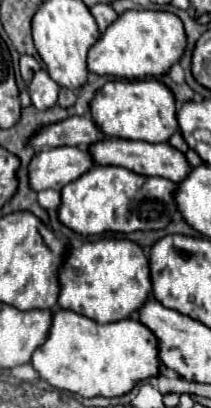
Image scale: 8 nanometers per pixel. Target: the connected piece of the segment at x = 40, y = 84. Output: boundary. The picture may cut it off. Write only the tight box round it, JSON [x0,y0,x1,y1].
[29,70,59,110]

